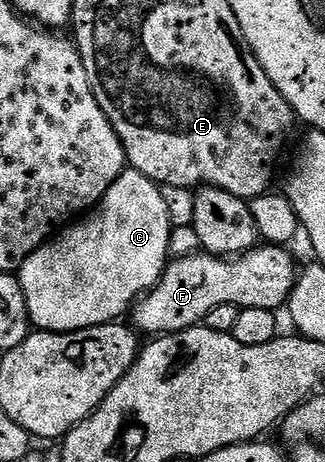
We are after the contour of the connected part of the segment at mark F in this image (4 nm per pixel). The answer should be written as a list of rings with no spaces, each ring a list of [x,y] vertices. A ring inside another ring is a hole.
[[[258,246],[232,258],[210,256],[197,250],[194,256],[181,256],[166,263],[161,280],[133,305],[131,324],[138,333],[150,332],[148,335],[156,338],[198,327],[215,306],[233,304],[239,310],[277,310],[293,293],[298,275],[299,268],[293,265],[292,254],[281,246]]]

